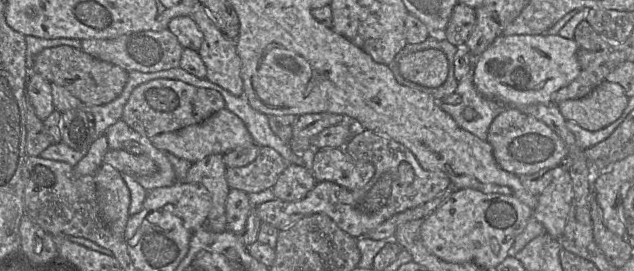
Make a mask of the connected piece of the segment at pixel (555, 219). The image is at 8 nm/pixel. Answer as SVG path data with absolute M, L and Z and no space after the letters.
M568 172L555 178L538 196L533 216L553 239L558 240L564 232L572 198L572 180Z

